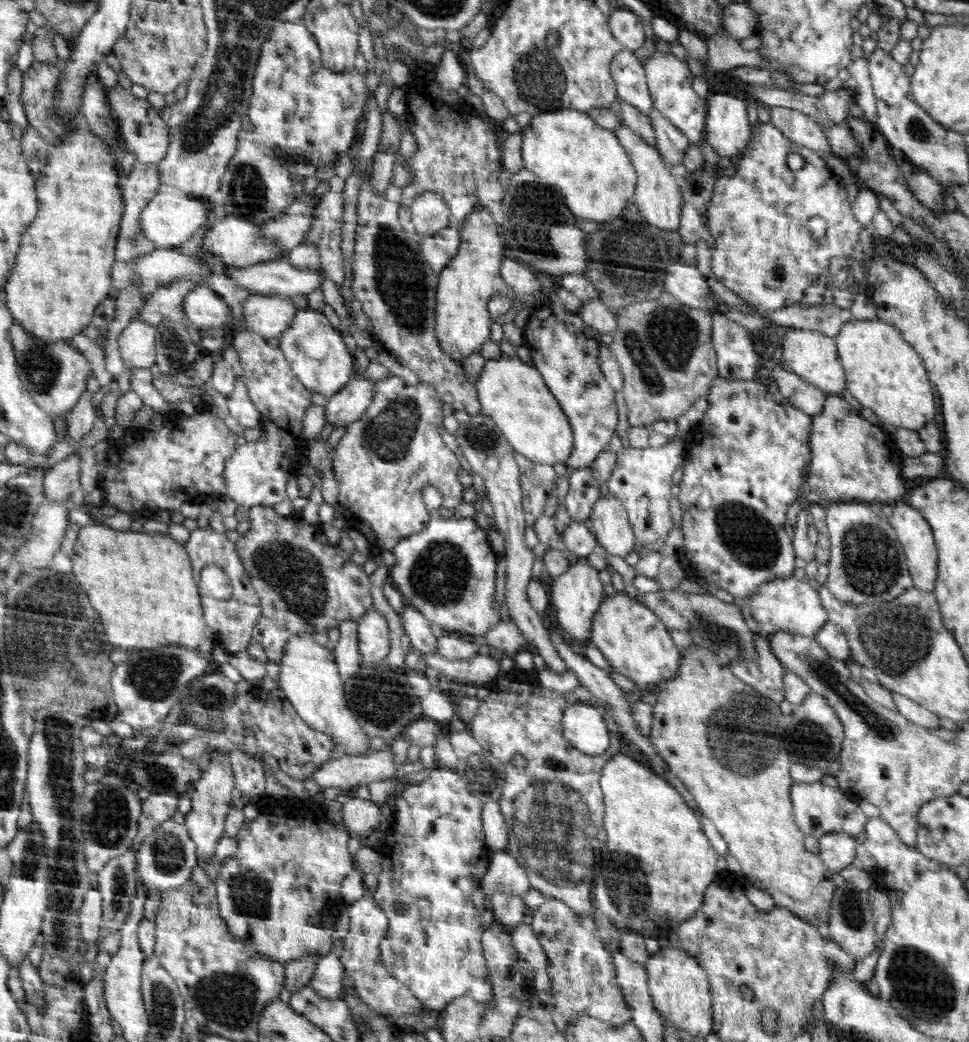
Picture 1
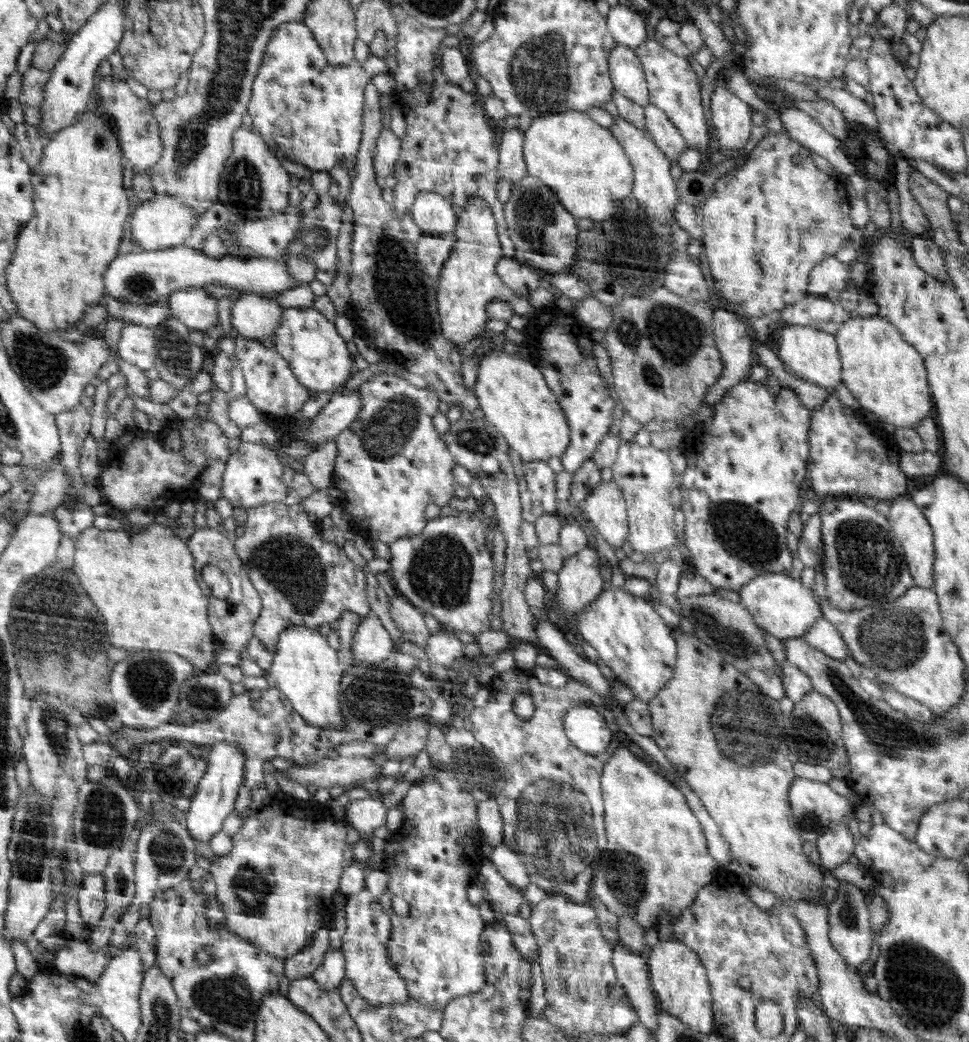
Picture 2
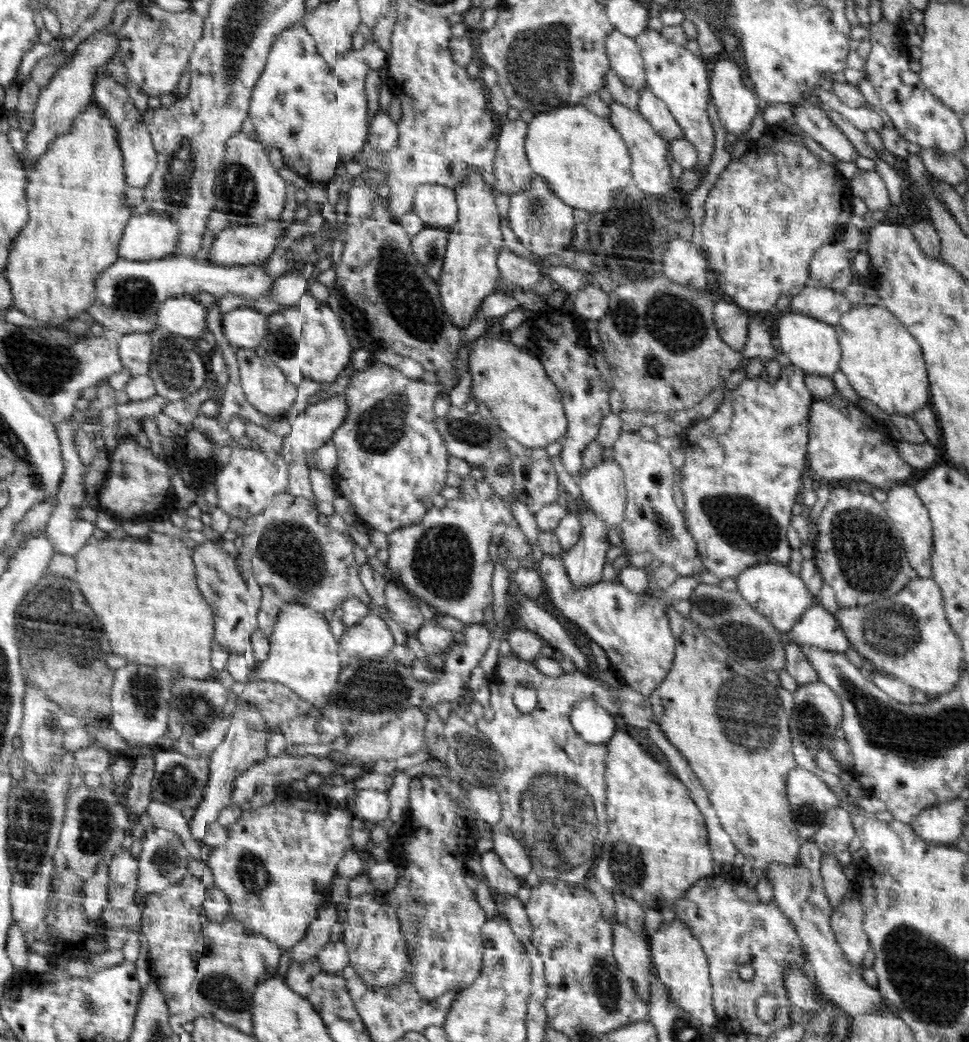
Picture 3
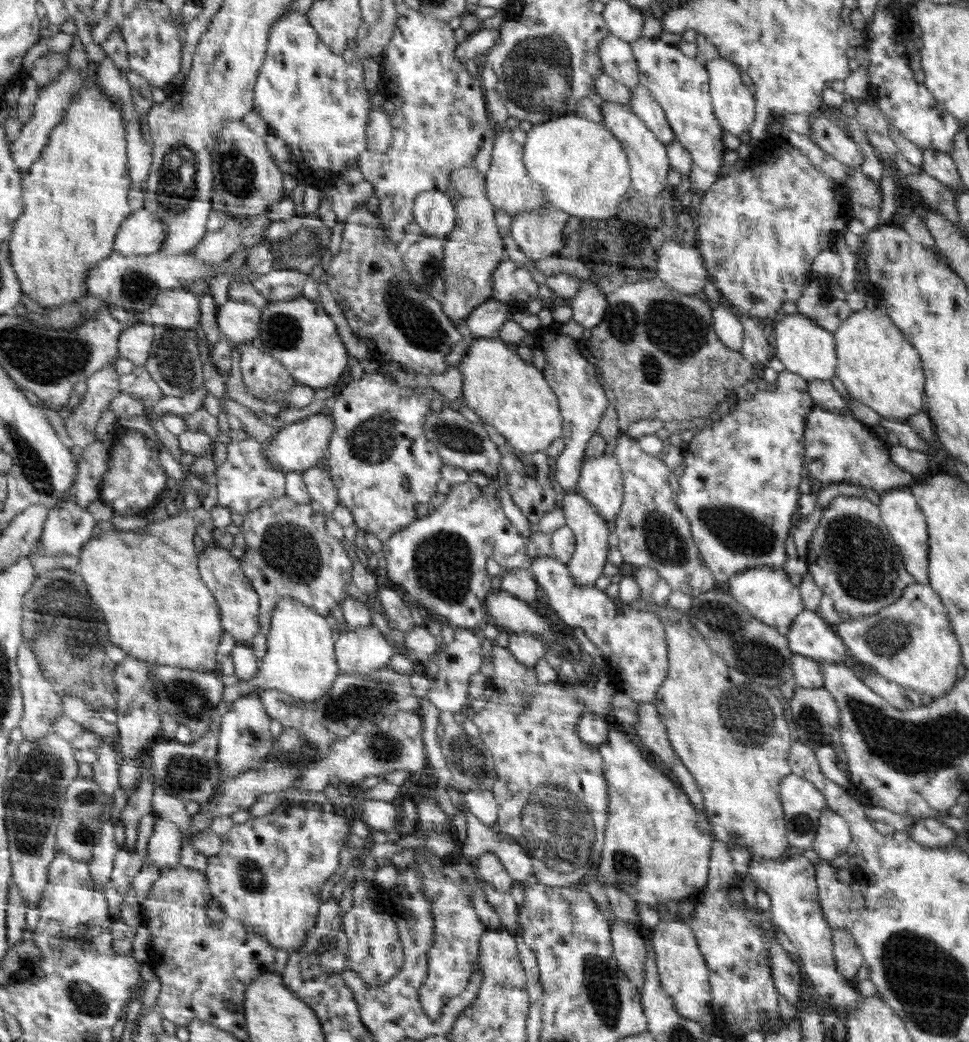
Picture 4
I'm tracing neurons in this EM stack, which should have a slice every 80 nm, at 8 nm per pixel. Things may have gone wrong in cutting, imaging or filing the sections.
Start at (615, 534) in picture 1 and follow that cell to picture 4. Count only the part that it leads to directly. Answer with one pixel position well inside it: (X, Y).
(601, 481)

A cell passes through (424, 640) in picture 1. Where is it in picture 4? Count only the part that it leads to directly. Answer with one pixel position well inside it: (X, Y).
(397, 611)

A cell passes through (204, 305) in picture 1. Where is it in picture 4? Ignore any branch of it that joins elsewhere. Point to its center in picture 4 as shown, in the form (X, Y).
(179, 308)

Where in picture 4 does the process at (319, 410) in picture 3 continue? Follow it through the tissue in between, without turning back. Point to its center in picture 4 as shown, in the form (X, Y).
(297, 447)

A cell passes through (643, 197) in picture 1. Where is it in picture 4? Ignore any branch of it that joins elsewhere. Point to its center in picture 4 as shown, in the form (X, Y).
(649, 162)

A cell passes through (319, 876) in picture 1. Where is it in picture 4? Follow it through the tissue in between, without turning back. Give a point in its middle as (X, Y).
(274, 873)

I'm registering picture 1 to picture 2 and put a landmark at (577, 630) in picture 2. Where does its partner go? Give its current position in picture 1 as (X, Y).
(577, 630)

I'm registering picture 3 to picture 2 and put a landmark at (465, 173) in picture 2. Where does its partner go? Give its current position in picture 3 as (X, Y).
(466, 165)

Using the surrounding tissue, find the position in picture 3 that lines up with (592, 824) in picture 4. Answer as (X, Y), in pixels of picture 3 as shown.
(593, 816)

